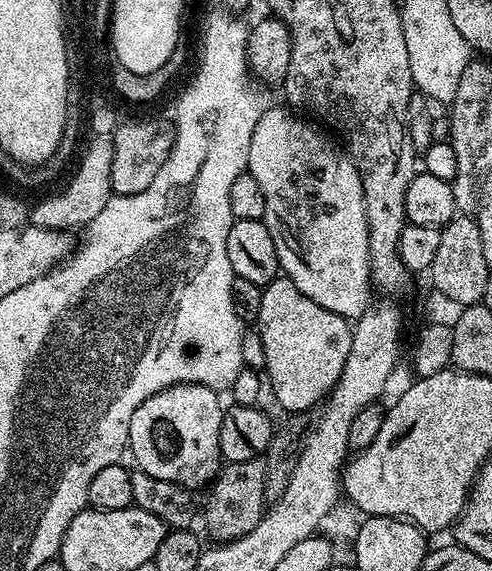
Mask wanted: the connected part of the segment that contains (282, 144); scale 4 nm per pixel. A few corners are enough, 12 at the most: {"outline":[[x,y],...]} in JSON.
{"outline":[[268,107],[247,172],[282,276],[348,319],[372,304],[355,162]]}

